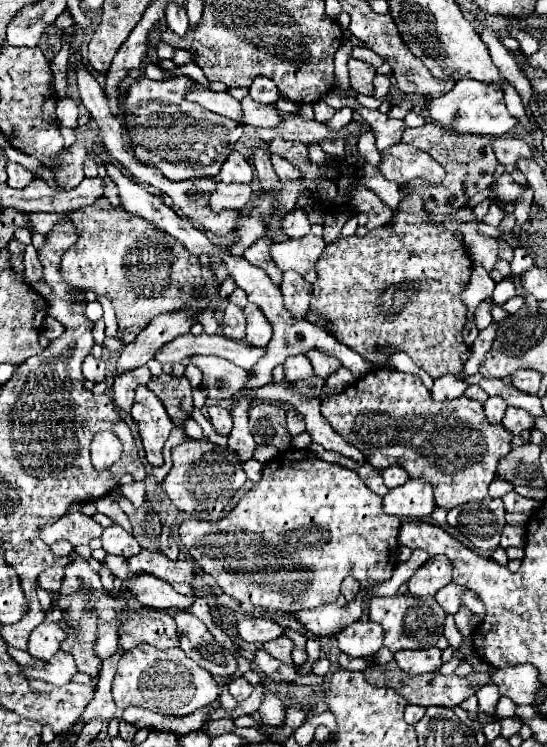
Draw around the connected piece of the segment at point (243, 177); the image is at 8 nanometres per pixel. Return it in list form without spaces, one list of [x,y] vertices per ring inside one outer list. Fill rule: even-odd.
[[[232,152],[222,166],[218,180],[226,184],[250,184],[254,180],[254,170],[242,154]]]

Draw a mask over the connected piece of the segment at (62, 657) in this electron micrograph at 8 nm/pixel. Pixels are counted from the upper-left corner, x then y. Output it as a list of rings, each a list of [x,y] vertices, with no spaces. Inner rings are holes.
[[[56,652],[56,656],[52,656],[50,662],[46,662],[46,666],[20,666],[24,668],[24,672],[28,672],[28,676],[36,678],[36,680],[44,680],[56,686],[64,686],[70,682],[70,678],[76,674],[76,662],[68,652]]]

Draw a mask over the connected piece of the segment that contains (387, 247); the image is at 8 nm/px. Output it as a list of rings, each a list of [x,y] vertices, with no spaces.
[[[418,194],[404,196],[398,204],[398,214],[390,224],[368,232],[364,238],[352,235],[338,238],[324,248],[324,256],[316,262],[316,282],[312,284],[310,308],[328,318],[334,336],[362,354],[370,362],[382,362],[376,348],[388,346],[392,350],[406,352],[422,370],[432,378],[454,374],[462,370],[460,354],[466,350],[462,328],[466,324],[468,308],[462,302],[460,292],[466,288],[472,276],[472,260],[466,254],[462,236],[458,238],[450,230],[438,230],[430,222]]]

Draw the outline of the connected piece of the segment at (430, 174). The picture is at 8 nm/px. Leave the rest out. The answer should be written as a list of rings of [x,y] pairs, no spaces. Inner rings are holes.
[[[404,142],[382,150],[380,164],[384,178],[396,182],[398,186],[410,182],[412,178],[424,178],[432,182],[440,182],[444,178],[444,168],[440,168],[432,156]]]

